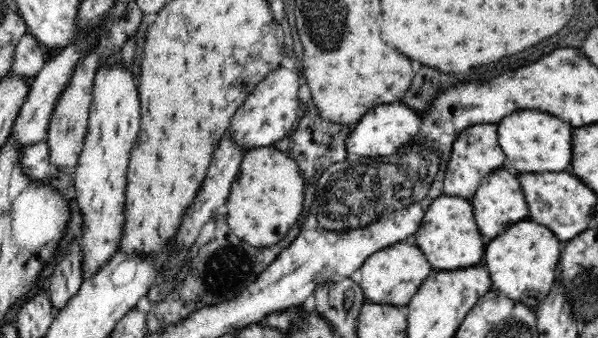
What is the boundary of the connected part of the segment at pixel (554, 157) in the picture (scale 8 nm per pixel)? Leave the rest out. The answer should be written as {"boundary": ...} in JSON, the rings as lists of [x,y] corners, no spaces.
{"boundary":[[[520,111],[504,117],[498,125],[498,143],[510,165],[522,173],[566,171],[572,163],[572,127],[542,111]]]}

